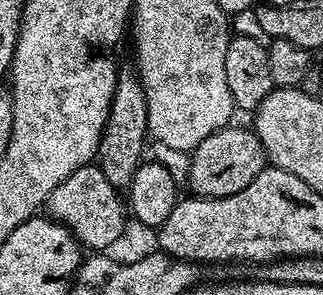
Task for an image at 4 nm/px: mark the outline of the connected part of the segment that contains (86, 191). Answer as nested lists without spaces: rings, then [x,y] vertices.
[[[90,164],[71,172],[71,176],[67,176],[67,180],[63,180],[63,184],[59,184],[55,192],[51,192],[47,203],[47,214],[54,222],[60,222],[62,226],[68,228],[82,247],[89,252],[105,252],[108,245],[114,243],[124,232],[127,223],[127,206],[122,195],[111,186],[110,181],[103,176],[103,172],[96,164]]]

